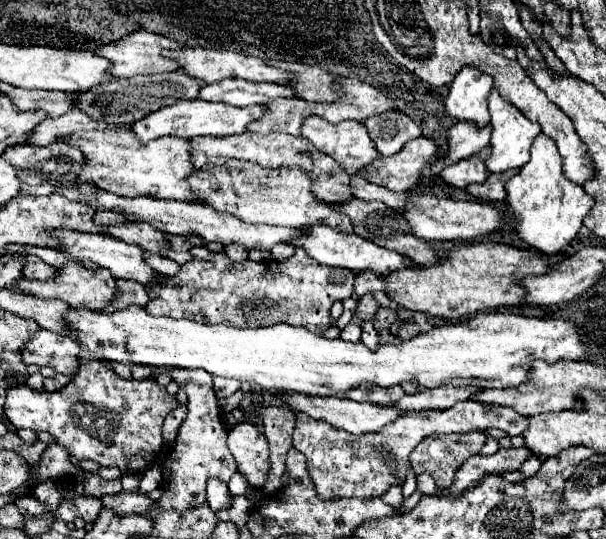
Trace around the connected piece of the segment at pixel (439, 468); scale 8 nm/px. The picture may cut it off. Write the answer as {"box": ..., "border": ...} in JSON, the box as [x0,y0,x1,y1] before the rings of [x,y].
{"box":[411,430,486,490],"border":[[[475,430],[471,434],[435,434],[435,436],[427,436],[411,452],[411,468],[413,468],[413,472],[417,476],[423,474],[423,472],[431,474],[435,484],[437,484],[437,488],[439,490],[447,490],[455,482],[455,472],[459,470],[459,466],[469,456],[478,454],[486,440],[485,432],[479,432],[479,430]]]}

